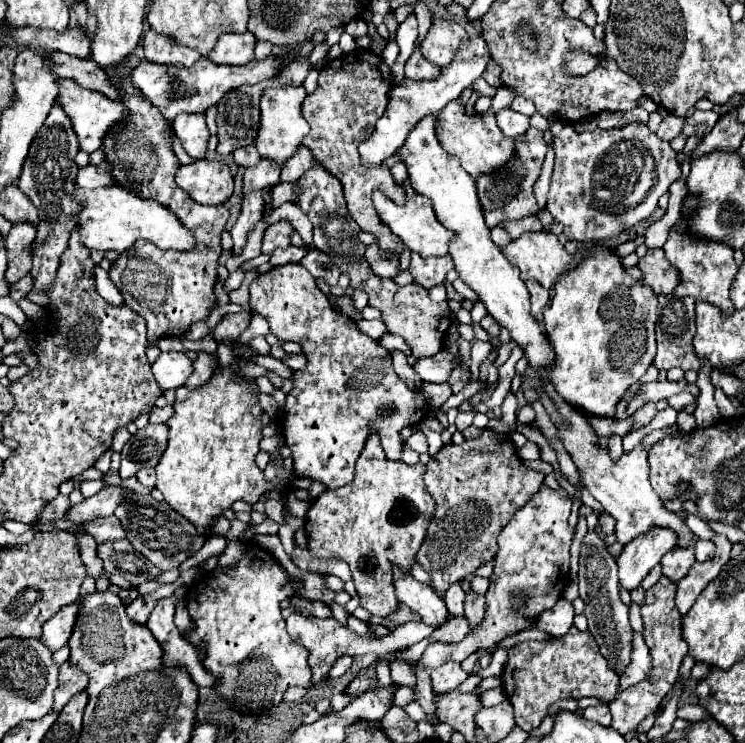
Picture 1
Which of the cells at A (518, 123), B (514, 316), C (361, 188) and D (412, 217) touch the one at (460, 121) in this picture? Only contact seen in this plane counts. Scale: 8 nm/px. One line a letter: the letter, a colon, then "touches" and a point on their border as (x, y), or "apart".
A: touches (501, 129)
B: touches (449, 153)
C: apart
D: apart

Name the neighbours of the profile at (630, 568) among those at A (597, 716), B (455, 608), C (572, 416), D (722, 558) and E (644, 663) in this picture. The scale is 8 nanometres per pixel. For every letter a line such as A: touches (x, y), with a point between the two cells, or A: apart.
A: apart
B: apart
C: touches (656, 527)
D: apart
E: apart

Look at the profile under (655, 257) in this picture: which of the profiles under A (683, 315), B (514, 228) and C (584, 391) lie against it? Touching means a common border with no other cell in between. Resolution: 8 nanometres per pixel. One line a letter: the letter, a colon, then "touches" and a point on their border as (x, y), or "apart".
A: touches (665, 295)
B: apart
C: touches (649, 287)

